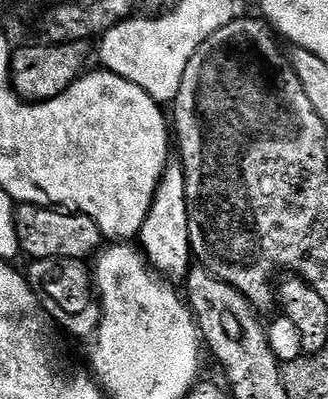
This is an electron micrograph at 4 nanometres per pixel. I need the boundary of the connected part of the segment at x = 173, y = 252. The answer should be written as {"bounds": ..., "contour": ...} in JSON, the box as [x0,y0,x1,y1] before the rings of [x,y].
{"bounds":[137,160,192,278],"contour":[[[171,160],[166,166],[164,175],[158,184],[158,190],[152,201],[152,207],[148,211],[148,219],[144,219],[144,227],[138,232],[137,240],[140,248],[155,273],[167,278],[185,278],[192,268],[192,254],[190,251],[190,236],[188,235],[188,195],[186,194],[186,173],[182,169],[181,160]]]}

